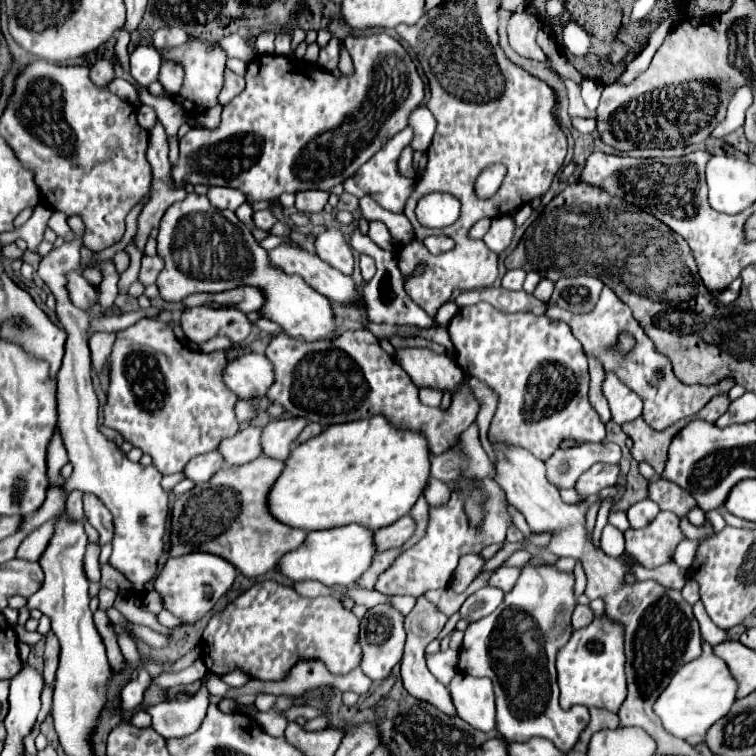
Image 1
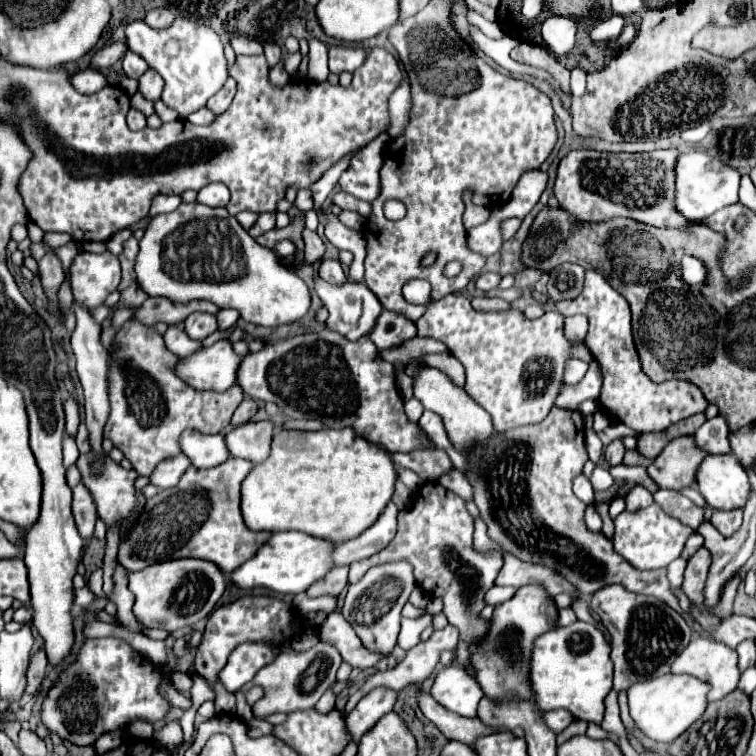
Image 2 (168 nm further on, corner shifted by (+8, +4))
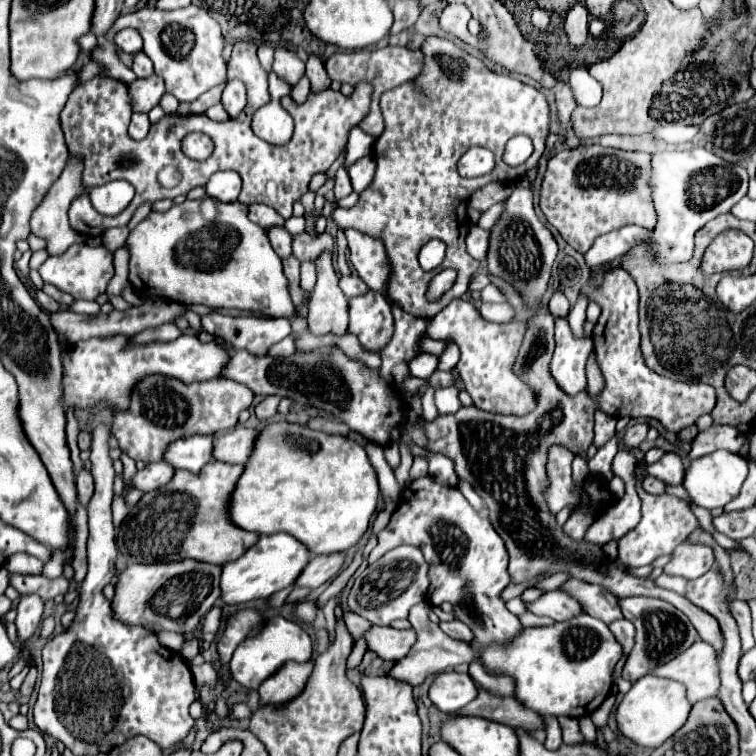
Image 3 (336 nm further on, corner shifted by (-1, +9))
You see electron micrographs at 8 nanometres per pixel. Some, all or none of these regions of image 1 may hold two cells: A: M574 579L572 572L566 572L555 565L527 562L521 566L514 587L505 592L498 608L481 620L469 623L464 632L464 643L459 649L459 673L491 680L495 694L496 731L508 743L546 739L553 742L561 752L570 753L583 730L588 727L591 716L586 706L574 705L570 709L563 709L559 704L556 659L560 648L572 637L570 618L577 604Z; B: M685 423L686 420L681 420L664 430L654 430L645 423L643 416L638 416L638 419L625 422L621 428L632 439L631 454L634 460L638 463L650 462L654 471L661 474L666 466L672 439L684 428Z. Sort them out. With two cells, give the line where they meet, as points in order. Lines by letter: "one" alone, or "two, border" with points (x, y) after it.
A: one
B: one

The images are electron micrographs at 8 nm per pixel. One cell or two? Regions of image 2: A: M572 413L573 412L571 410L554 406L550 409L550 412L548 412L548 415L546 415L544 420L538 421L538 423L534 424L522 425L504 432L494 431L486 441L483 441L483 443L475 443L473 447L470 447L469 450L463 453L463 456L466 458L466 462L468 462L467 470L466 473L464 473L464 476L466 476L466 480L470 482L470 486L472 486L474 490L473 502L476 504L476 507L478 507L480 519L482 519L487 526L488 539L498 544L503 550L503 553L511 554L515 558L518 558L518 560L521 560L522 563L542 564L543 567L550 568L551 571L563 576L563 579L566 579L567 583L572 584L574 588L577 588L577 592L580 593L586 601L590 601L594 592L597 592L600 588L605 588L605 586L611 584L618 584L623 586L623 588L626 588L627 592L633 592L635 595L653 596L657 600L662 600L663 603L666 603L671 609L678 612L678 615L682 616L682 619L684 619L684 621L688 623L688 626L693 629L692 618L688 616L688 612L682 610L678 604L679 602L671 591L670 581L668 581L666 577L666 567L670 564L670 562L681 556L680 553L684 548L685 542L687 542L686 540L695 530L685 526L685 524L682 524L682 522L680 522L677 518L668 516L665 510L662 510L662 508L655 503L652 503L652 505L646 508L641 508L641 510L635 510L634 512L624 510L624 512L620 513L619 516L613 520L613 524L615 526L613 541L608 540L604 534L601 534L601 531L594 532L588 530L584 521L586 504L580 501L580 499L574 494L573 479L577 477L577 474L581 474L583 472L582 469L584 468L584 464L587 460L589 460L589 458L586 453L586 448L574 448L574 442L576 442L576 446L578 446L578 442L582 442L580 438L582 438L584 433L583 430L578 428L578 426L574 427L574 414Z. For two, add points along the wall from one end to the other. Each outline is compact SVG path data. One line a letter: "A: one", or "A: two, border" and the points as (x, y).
A: two, border (613, 541), (613, 549), (638, 570), (665, 568)

